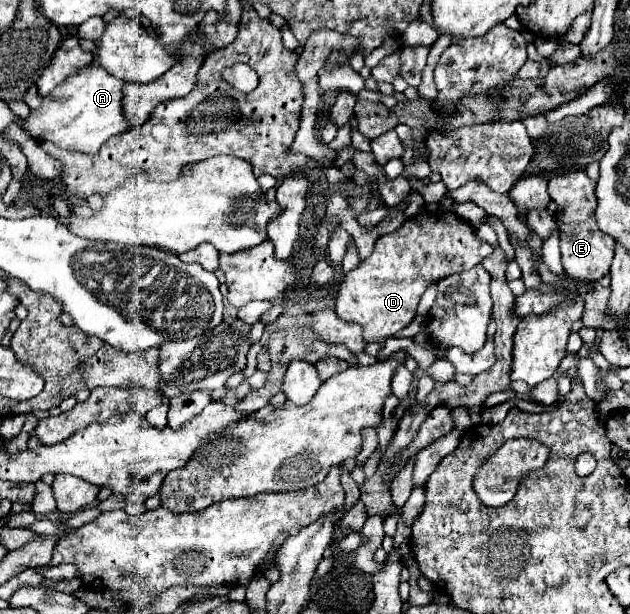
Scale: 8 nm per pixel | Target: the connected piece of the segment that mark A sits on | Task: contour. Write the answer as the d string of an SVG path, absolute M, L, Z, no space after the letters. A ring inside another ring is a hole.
M97 64L85 66L79 70L79 74L69 76L65 84L57 88L57 92L53 92L53 96L65 100L53 100L51 96L43 98L41 108L31 110L31 116L23 126L39 140L55 142L61 148L97 154L111 136L133 128L123 112L123 84L123 80L111 76Z

